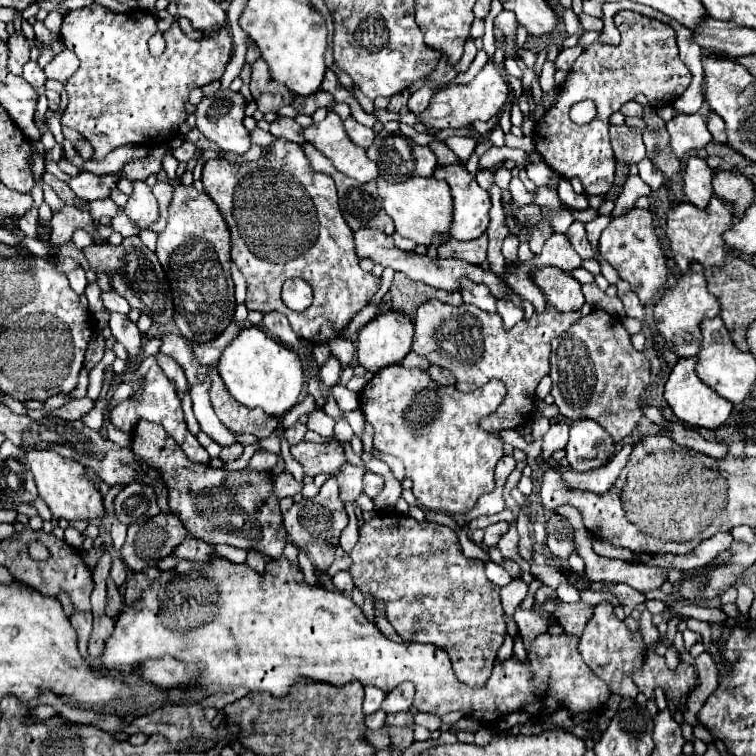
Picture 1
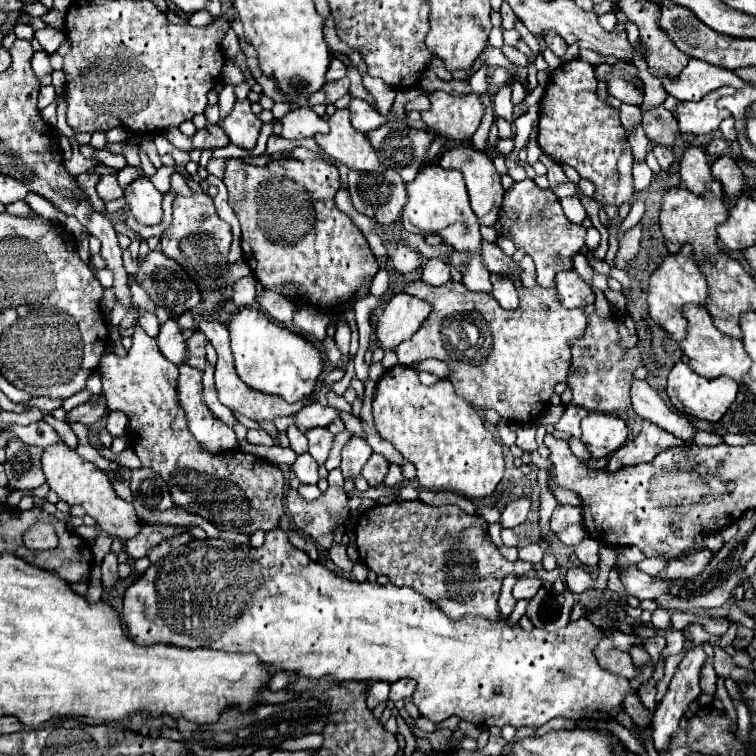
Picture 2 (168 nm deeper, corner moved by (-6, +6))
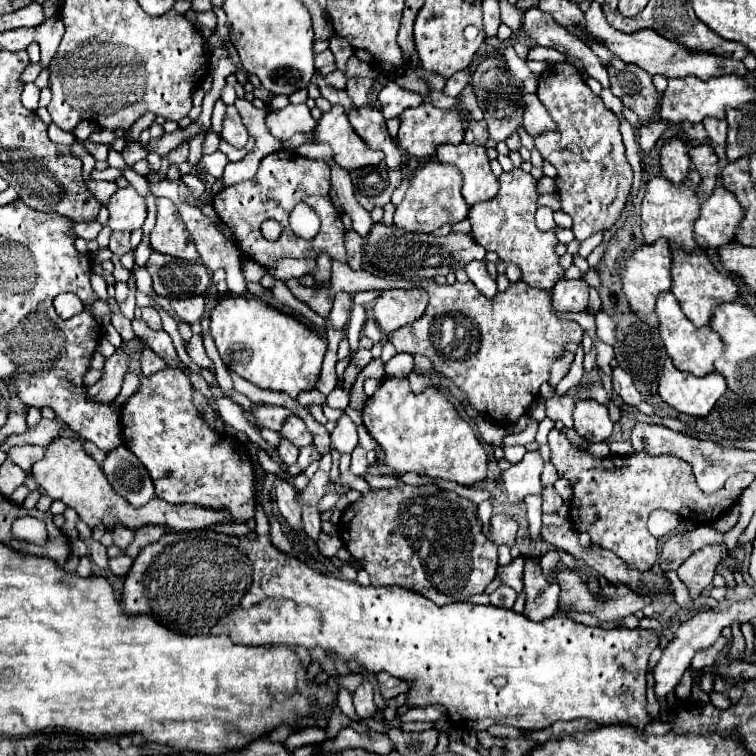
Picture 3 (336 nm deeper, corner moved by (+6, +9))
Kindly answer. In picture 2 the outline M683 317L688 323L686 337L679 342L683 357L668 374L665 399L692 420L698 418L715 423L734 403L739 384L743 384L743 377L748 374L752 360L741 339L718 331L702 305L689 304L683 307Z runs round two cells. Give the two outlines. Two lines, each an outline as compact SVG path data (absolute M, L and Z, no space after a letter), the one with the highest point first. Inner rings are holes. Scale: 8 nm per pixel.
M689 304L683 307L683 317L686 319L687 334L679 342L683 356L688 357L690 368L706 379L716 379L726 376L738 384L743 384L744 375L748 374L752 360L744 349L741 339L730 337L716 329L712 317L702 305Z
M683 356L668 374L665 399L669 405L674 406L677 411L686 414L692 420L698 418L715 423L729 410L737 397L738 391L739 384L737 381L726 376L716 379L701 377L690 368L688 357Z

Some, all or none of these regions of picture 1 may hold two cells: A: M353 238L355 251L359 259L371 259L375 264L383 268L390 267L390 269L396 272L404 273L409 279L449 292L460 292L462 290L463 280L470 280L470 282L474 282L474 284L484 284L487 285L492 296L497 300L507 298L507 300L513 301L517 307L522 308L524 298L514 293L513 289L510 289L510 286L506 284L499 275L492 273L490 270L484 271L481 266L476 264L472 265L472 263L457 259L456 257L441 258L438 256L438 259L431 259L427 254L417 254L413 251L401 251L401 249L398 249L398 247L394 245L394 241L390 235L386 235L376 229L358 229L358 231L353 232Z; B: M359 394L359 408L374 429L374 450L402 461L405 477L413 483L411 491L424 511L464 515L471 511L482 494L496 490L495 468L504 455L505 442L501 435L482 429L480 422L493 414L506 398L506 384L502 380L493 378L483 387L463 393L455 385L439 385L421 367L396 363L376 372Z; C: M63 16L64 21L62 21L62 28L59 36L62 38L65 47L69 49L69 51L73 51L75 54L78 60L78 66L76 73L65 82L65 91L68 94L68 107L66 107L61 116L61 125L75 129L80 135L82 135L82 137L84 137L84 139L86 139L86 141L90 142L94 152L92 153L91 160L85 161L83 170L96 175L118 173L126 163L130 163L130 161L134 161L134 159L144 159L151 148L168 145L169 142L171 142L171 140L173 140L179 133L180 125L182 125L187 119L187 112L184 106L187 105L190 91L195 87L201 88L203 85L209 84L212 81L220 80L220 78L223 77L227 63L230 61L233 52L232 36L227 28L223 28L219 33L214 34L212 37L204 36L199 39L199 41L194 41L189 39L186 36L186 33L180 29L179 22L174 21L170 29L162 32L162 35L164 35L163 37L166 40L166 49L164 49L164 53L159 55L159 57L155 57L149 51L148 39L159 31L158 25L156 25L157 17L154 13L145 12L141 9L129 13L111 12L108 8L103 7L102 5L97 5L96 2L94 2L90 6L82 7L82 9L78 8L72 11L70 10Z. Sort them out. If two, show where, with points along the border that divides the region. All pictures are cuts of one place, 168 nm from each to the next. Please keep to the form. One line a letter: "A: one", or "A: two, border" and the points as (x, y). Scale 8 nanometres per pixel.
A: one
B: one
C: two, border (149, 149), (144, 145), (128, 143), (114, 148), (99, 161), (91, 160)

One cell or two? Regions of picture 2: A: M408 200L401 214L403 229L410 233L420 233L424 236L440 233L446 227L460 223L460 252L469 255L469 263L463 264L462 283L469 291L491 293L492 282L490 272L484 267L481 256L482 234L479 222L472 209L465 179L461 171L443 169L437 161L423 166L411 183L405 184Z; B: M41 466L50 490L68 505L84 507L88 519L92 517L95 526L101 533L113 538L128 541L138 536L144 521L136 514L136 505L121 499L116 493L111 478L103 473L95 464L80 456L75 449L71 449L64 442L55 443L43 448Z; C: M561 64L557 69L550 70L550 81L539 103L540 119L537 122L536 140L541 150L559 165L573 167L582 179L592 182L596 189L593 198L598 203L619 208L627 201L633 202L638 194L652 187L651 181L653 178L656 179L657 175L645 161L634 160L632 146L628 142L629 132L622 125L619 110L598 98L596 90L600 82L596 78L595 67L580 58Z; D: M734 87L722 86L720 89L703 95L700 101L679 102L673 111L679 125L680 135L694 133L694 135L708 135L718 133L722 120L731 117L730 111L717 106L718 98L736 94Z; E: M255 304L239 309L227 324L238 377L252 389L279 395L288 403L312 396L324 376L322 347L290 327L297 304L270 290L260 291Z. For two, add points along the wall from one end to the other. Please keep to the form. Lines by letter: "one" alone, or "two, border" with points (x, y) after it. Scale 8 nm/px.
A: one
B: one
C: two, border (635, 161), (631, 167), (631, 177), (633, 179), (633, 187), (638, 193)
D: one
E: two, border (255, 306), (264, 311), (276, 323), (289, 327)

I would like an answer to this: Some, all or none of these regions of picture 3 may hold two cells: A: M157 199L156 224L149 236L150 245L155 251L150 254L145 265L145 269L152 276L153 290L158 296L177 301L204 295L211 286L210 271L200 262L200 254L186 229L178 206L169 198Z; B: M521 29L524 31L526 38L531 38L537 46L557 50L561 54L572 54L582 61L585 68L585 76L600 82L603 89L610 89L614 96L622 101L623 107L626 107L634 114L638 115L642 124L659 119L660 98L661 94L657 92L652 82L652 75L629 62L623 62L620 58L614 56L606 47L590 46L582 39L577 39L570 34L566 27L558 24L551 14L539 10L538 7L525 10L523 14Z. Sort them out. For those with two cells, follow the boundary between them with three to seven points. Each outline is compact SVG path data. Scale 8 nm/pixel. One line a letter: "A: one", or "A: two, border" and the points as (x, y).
A: two, border (155, 251), (187, 261), (199, 262)
B: two, border (591, 46), (590, 48), (608, 74), (610, 88)

